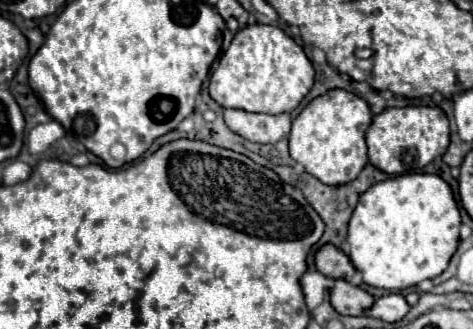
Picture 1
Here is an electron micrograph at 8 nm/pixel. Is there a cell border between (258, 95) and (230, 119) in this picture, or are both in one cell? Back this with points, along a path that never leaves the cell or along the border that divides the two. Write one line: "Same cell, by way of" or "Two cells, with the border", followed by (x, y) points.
Two cells, with the border (226, 109), (239, 109), (246, 110), (247, 112), (252, 113), (263, 113), (270, 115), (277, 115), (282, 113), (291, 114)

